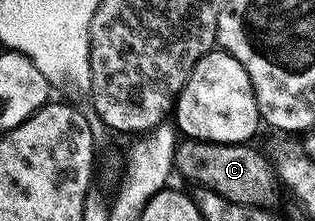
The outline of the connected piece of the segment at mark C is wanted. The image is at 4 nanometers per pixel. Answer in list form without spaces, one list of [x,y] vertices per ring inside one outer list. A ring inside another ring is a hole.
[[[183,139],[174,155],[174,171],[188,183],[199,184],[199,189],[215,192],[228,202],[248,204],[252,198],[258,202],[266,202],[264,200],[270,200],[274,196],[276,177],[267,157],[265,160],[256,149],[250,147],[254,146],[249,143],[217,144]]]

